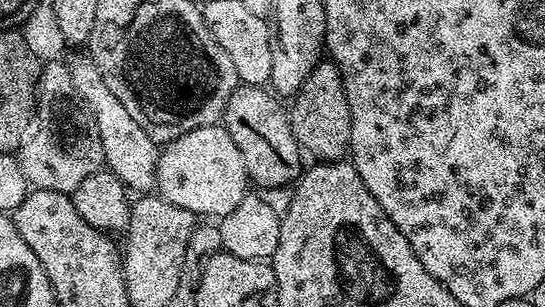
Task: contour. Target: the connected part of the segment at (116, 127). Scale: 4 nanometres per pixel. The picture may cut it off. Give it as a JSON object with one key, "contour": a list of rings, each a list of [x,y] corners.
{"contour":[[[89,54],[65,56],[64,62],[68,73],[72,75],[72,85],[76,85],[76,93],[80,93],[86,108],[96,121],[96,129],[100,129],[100,145],[104,145],[105,166],[113,171],[131,192],[149,192],[156,183],[160,154],[159,148],[154,148],[154,143],[150,140],[151,132],[143,124],[132,121],[128,109],[124,109],[124,105],[120,105],[120,101],[113,95],[112,89],[104,85],[100,71],[96,69]]]}

